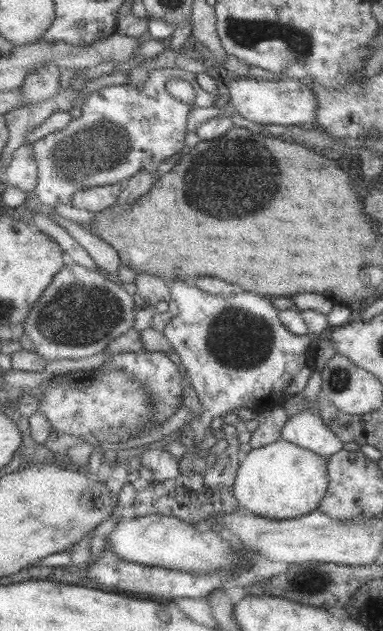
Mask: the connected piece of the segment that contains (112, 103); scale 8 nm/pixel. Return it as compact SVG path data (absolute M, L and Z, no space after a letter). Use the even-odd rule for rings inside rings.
M179 67L150 69L149 77L141 89L135 84L126 82L117 86L100 87L88 95L80 117L73 118L64 129L49 133L33 143L35 158L39 164L39 180L32 200L46 210L59 204L73 206L73 196L77 192L92 187L125 183L141 171L157 174L157 168L161 162L175 156L177 152L187 150L185 134L189 134L187 120L189 120L191 110L195 106L215 106L219 96L219 93L212 94L203 90L197 82L195 73L187 72ZM174 78L186 80L195 88L196 97L193 103L181 102L179 98L167 92L167 82Z

